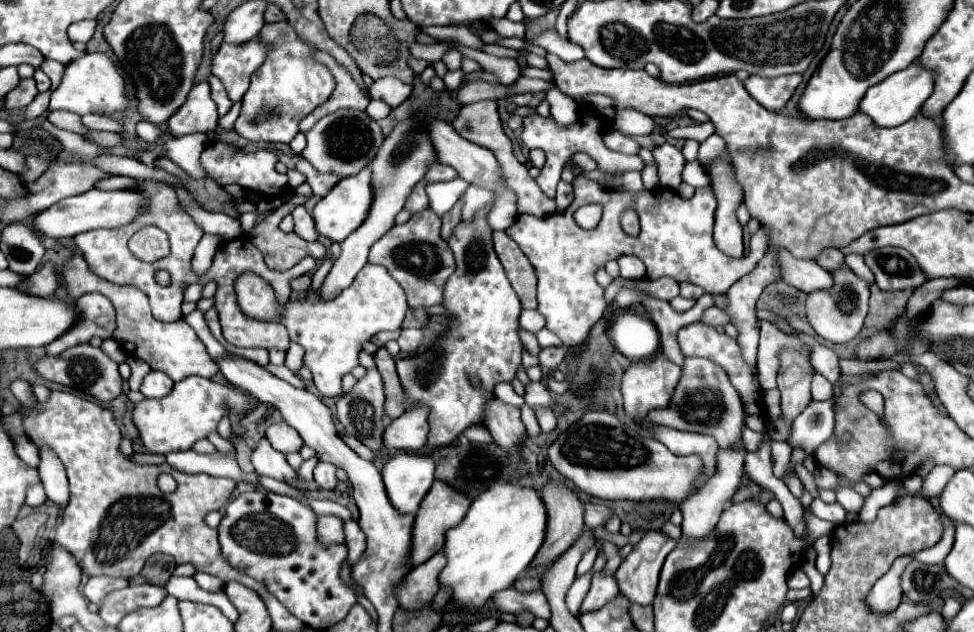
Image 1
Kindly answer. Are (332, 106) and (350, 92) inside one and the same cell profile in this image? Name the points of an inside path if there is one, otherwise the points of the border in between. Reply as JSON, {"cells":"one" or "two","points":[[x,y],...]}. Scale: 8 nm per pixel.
{"cells":"one","points":[[342,99]]}

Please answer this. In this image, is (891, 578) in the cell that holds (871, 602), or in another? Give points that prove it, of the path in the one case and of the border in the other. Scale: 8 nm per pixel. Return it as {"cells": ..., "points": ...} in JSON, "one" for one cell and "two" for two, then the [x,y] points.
{"cells":"one","points":[[883,591]]}

